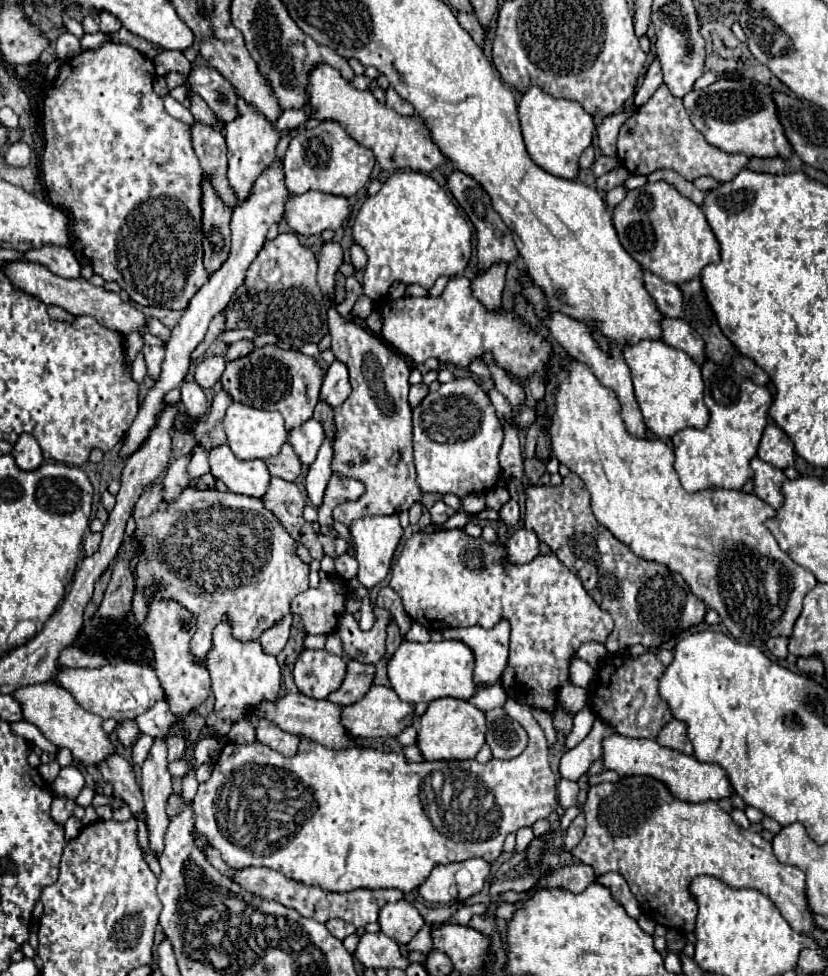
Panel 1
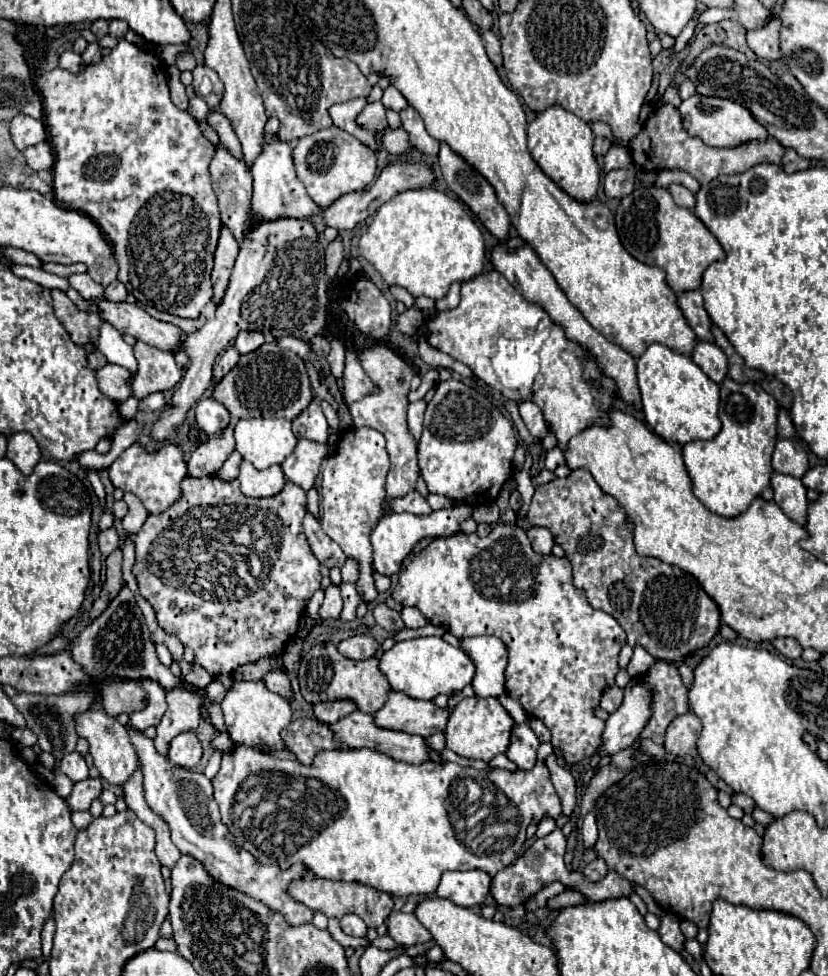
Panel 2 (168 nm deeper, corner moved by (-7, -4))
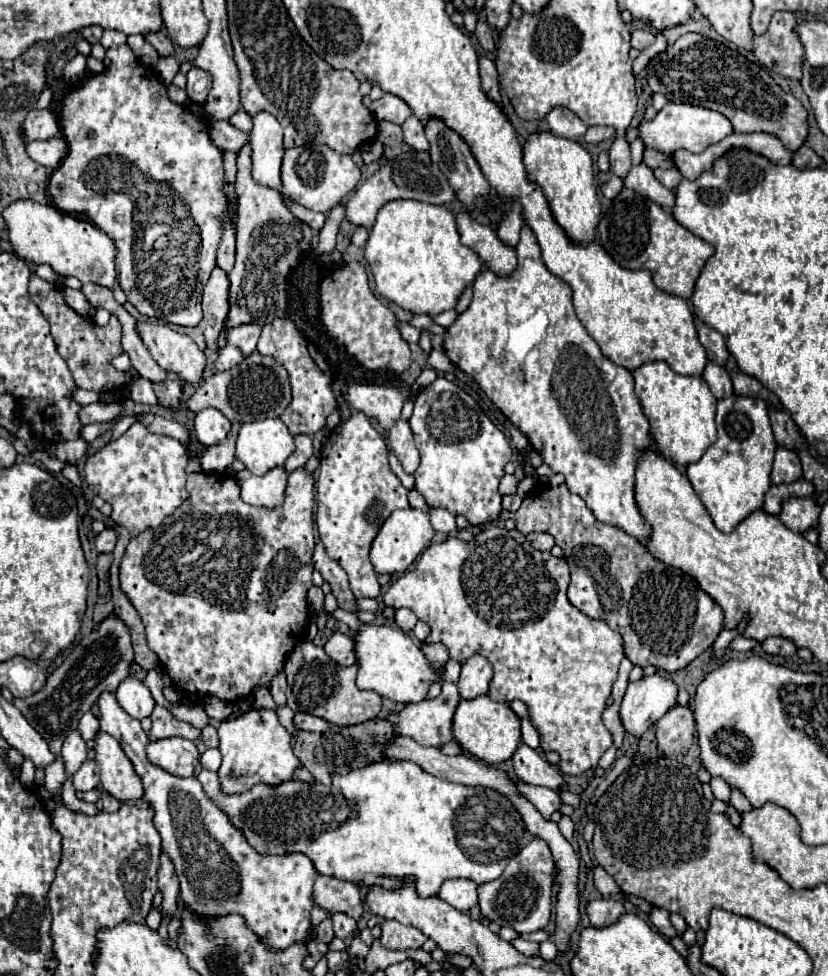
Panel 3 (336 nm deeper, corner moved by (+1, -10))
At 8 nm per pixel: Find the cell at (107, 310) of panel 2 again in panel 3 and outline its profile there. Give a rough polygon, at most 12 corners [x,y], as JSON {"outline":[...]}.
{"outline":[[138,324],[154,360],[188,384],[206,366],[196,342],[164,324]]}

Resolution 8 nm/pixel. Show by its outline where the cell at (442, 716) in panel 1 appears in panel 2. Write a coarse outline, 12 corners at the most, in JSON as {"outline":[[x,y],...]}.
{"outline":[[464,698],[450,712],[446,748],[490,762],[514,720],[496,698]]}

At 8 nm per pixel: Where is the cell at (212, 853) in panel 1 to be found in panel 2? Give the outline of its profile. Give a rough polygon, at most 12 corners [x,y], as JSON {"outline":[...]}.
{"outline":[[130,726],[146,802],[172,842],[218,882],[282,912],[314,912],[286,894],[306,868],[264,866],[220,822],[212,782],[170,764]]}

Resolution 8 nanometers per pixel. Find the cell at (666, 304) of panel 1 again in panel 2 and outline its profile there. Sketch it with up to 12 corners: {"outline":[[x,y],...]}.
{"outline":[[700,290],[678,294],[678,308],[700,340],[712,342]]}

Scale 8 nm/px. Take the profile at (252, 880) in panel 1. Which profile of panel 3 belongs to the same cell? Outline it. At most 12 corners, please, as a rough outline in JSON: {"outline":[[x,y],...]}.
{"outline":[[318,876],[314,900],[330,914],[360,920],[358,886]]}

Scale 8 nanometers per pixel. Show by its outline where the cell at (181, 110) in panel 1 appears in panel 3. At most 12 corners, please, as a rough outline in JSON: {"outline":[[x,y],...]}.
{"outline":[[160,58],[156,64],[162,84],[172,84],[178,72],[178,62],[172,58]]}

